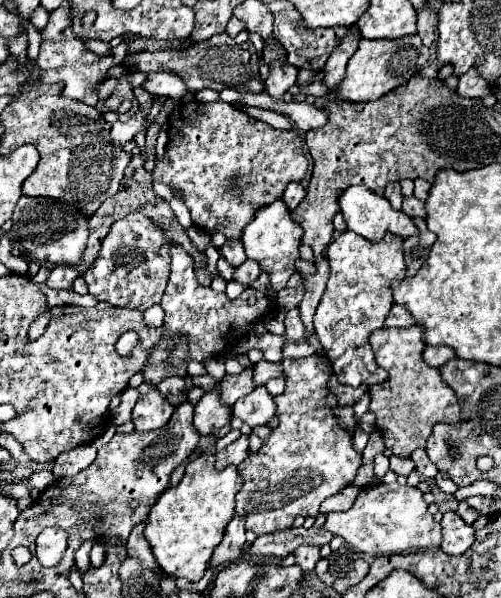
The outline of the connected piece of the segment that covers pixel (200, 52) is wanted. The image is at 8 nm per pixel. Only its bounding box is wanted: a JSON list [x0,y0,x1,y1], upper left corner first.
[132,32,264,96]

